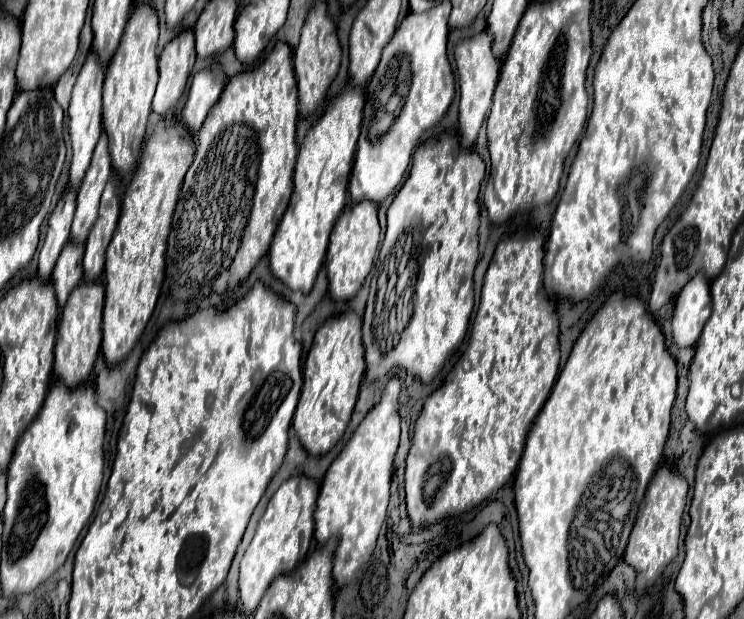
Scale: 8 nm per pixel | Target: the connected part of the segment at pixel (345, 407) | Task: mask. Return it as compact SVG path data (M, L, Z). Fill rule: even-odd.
M350 311L350 313L344 313L340 317L328 319L316 331L314 345L312 345L312 349L306 357L304 385L302 385L300 401L298 401L298 407L296 407L296 413L294 413L294 423L292 423L296 433L298 433L302 447L310 455L314 455L314 457L326 455L342 439L342 435L348 427L352 409L354 409L356 399L358 399L358 389L360 389L360 381L364 377L364 369L366 369L366 363L364 363L364 345L362 345L362 317L356 315L354 311Z

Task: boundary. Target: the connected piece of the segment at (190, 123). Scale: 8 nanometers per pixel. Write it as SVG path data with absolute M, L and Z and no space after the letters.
M218 65L194 75L194 81L190 85L188 99L186 99L186 105L182 111L182 119L180 119L180 123L190 133L200 131L208 111L214 107L214 103L220 97L224 83L226 83L226 79L224 79L224 73Z

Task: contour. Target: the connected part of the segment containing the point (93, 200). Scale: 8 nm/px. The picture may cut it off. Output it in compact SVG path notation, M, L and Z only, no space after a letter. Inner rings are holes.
M102 133L94 159L86 171L86 177L82 181L82 187L78 189L78 209L74 215L72 223L72 241L84 245L90 233L90 227L94 225L94 219L98 217L98 205L100 205L100 195L104 191L104 185L112 173L110 165L110 153L108 153L108 139Z

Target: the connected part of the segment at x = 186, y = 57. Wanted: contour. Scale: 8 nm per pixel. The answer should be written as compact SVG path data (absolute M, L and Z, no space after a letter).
M192 31L180 33L164 47L158 61L160 81L152 103L154 113L166 115L178 103L178 99L186 89L186 81L194 67L194 61L196 61L196 51L194 51Z

